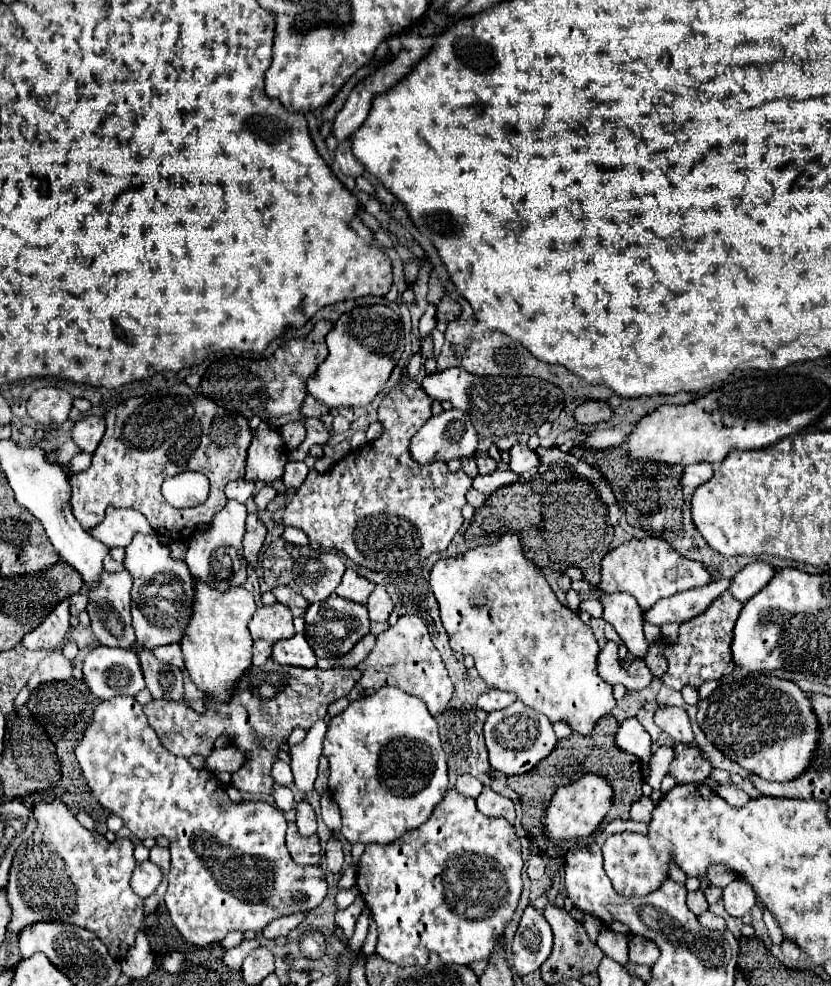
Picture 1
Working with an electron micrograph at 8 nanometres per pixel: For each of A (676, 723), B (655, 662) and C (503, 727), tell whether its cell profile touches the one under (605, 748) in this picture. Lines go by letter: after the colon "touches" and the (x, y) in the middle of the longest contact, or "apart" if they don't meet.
A: apart
B: apart
C: touches (535, 765)

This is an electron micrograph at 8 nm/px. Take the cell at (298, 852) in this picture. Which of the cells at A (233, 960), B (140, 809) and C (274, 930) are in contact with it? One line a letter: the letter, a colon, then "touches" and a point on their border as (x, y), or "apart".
A: apart
B: touches (290, 852)
C: apart

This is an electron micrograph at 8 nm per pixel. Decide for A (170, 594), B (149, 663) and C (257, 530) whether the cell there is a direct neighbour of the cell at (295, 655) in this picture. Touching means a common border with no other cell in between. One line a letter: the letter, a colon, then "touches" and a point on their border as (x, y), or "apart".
A: apart
B: apart
C: apart

